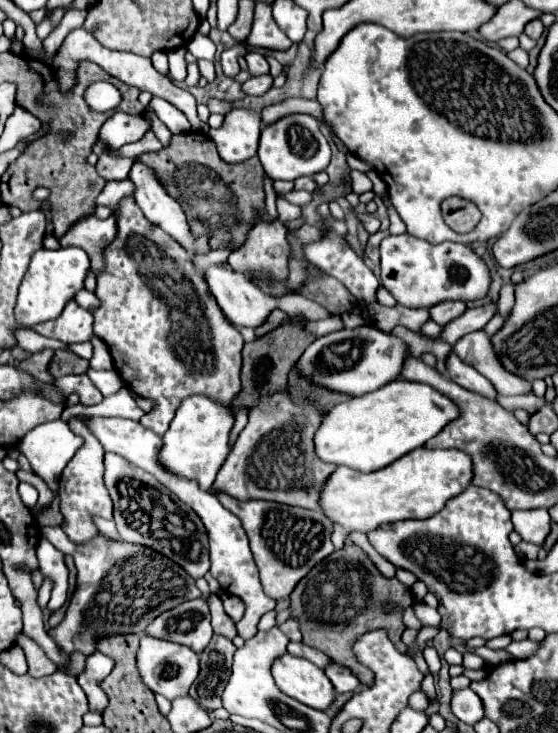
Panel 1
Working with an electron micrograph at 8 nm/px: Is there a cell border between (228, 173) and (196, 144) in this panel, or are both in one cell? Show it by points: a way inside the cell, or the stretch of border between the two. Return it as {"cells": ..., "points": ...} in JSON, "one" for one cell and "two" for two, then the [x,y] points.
{"cells":"one","points":[[207,161]]}

